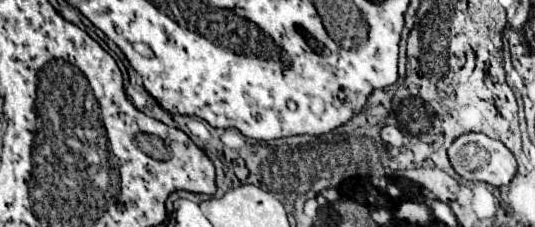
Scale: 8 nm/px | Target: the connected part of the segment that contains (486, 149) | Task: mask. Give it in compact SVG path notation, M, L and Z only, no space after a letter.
M468 132L458 136L452 146L448 148L448 158L454 166L454 170L464 178L464 180L480 180L492 186L506 186L510 184L510 180L516 174L516 160L514 154L500 142L494 138L488 138L482 132Z

